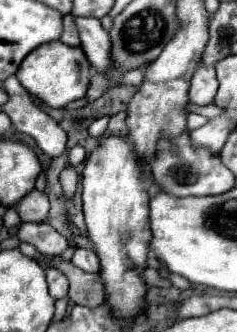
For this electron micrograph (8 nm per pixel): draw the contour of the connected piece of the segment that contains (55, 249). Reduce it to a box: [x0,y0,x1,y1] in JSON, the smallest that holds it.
[17,222,69,256]

